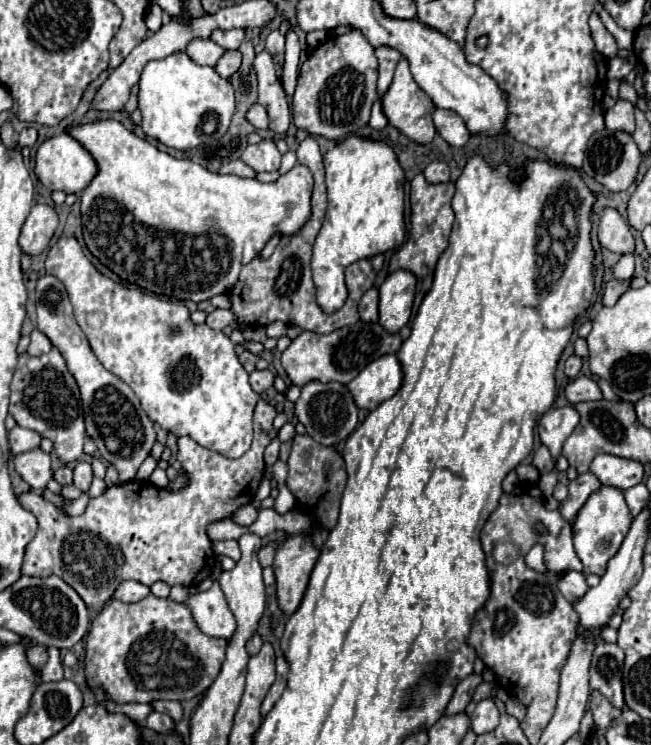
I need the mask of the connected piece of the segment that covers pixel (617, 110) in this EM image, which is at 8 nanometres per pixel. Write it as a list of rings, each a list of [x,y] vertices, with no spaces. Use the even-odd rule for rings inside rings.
[[[619,100],[611,110],[605,112],[605,126],[609,130],[623,130],[627,134],[635,132],[635,116],[633,116],[633,104]]]

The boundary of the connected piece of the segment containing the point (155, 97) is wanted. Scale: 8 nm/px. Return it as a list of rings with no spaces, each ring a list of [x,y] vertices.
[[[179,52],[163,60],[153,60],[145,66],[139,80],[139,110],[143,114],[141,128],[147,136],[175,150],[191,150],[205,146],[211,140],[219,140],[227,132],[231,116],[235,112],[235,94],[229,80],[221,78],[215,68],[199,66],[185,52]]]

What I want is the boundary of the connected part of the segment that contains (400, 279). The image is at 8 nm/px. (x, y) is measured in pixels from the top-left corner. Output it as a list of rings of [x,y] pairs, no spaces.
[[[397,270],[379,286],[379,324],[397,334],[410,321],[417,279],[411,272]]]

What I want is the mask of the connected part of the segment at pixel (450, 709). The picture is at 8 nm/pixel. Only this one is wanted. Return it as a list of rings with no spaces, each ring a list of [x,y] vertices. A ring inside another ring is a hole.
[[[477,674],[467,676],[467,680],[463,680],[463,682],[457,686],[457,690],[455,690],[455,694],[453,694],[451,702],[447,704],[445,716],[461,714],[461,712],[467,708],[467,704],[471,702],[471,694],[475,692],[475,688],[477,688],[477,684],[479,684],[479,682],[481,682],[481,676],[477,676]]]

